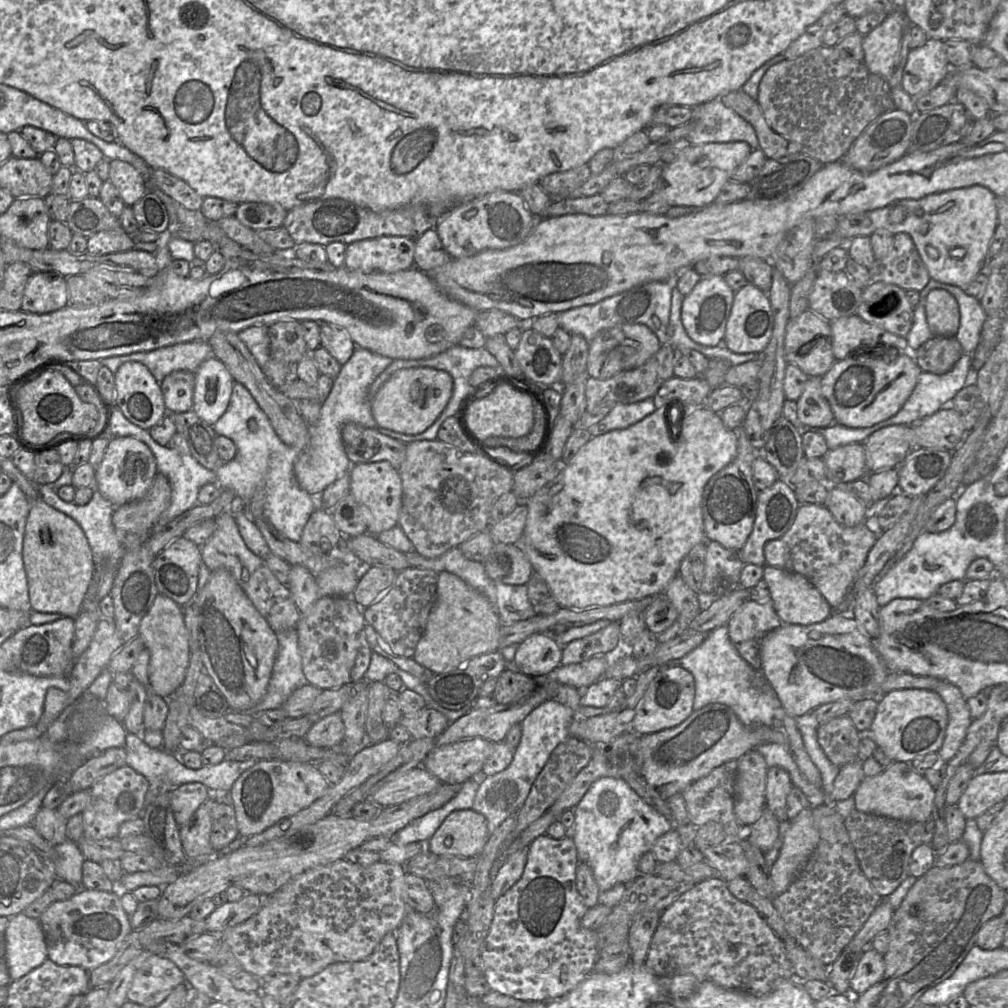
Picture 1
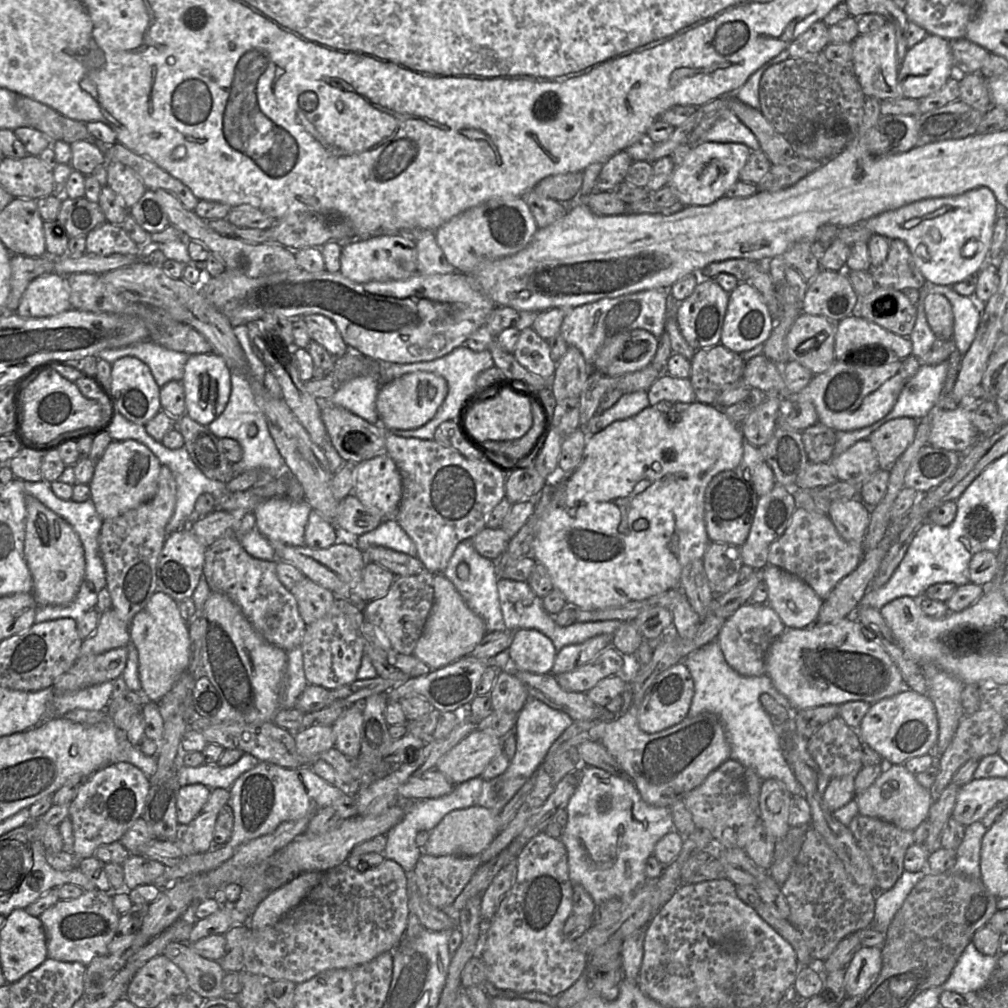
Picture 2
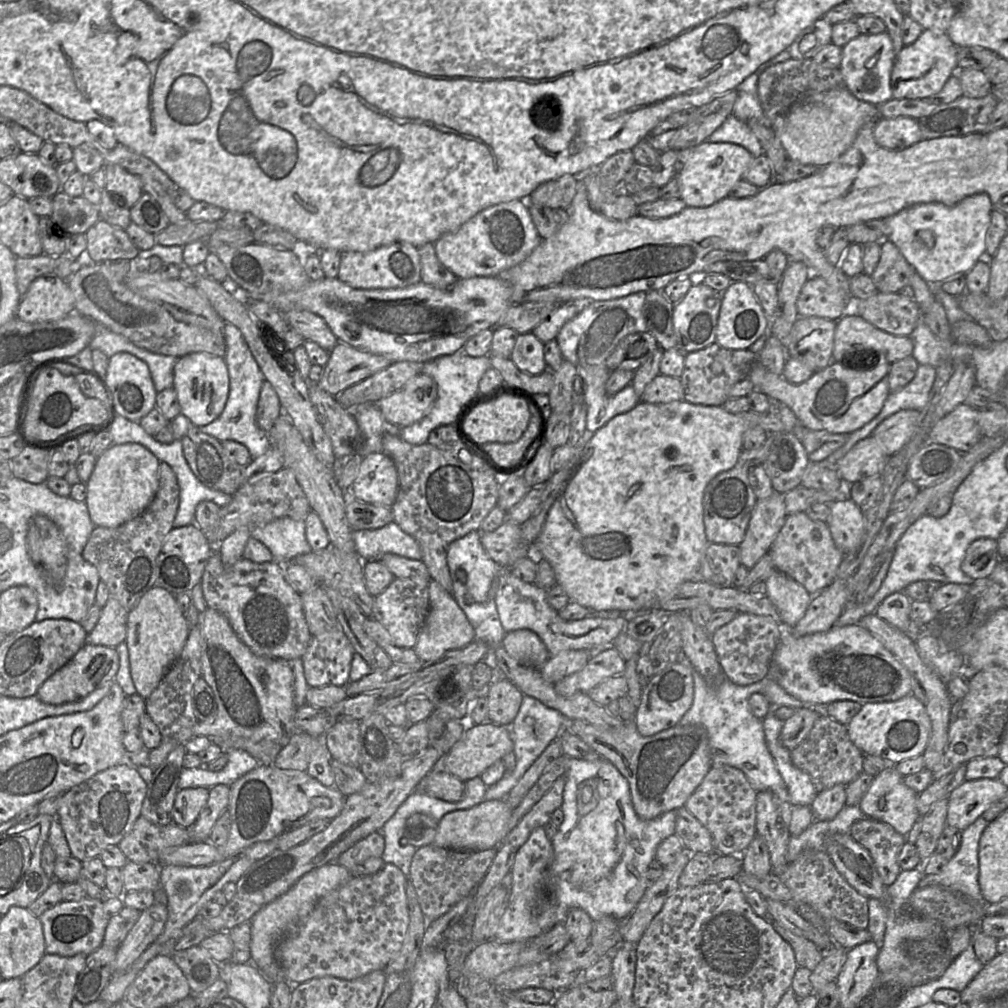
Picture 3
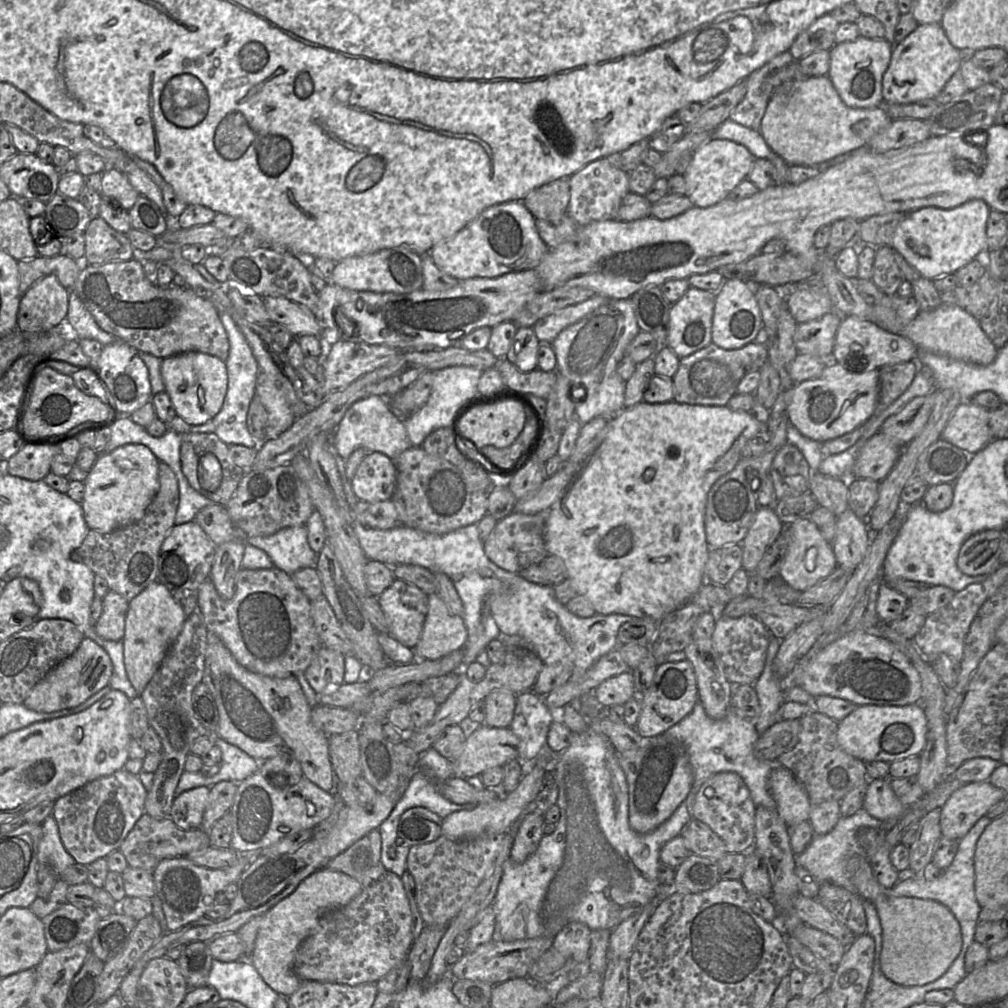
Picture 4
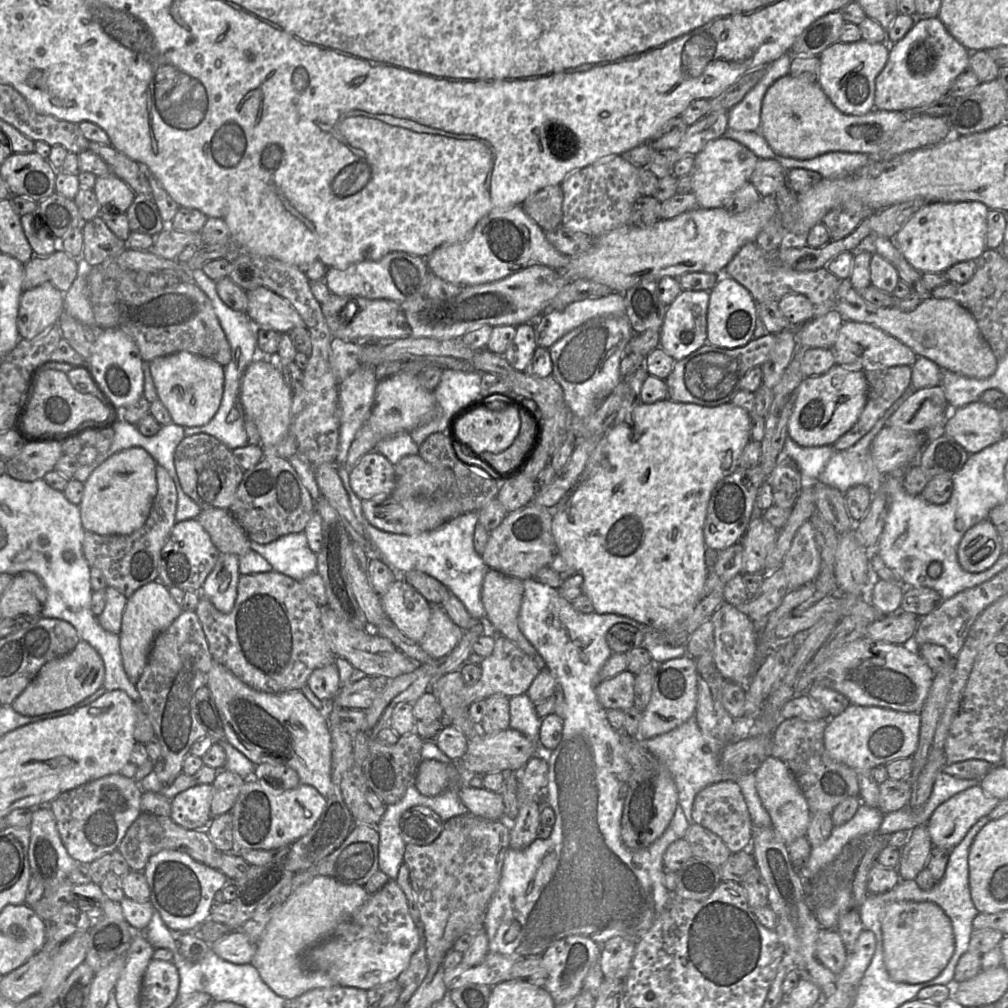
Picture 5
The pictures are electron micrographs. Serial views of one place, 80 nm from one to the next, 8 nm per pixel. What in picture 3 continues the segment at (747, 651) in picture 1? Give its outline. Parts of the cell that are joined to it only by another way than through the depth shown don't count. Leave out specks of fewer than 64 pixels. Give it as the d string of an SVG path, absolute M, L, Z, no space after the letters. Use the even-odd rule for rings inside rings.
M738 613L737 616L717 629L711 641L714 645L719 663L726 677L737 685L750 685L762 680L769 671L770 661L784 633L784 627L780 621L771 616L754 615L750 613Z

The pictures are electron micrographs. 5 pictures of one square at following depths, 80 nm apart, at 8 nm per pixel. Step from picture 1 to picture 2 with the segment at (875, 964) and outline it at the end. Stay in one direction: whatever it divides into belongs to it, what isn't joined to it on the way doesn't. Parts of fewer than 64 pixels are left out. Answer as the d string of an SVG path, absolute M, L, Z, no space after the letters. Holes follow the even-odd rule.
M860 947L845 968L844 986L847 997L866 992L882 968L881 948Z

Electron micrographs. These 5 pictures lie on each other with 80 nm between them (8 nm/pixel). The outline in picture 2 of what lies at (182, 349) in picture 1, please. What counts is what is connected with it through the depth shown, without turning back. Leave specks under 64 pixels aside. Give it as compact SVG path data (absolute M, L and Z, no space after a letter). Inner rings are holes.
M146 340L126 347L106 349L96 356L110 364L124 356L136 357L149 367L155 382L161 388L169 381L182 380L184 367L190 355L166 349Z

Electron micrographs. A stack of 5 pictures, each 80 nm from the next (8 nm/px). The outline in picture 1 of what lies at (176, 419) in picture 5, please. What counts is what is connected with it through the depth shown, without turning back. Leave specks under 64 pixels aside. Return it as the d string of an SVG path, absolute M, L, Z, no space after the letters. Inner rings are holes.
M218 358L204 360L195 371L192 410L212 426L226 411L234 382Z

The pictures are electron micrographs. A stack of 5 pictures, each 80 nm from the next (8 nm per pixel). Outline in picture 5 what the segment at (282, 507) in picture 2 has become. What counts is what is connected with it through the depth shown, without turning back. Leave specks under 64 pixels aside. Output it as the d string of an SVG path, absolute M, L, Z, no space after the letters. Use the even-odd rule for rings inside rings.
M304 531L283 535L267 544L250 540L250 549L264 557L274 571L297 581L317 571L317 554L308 546Z

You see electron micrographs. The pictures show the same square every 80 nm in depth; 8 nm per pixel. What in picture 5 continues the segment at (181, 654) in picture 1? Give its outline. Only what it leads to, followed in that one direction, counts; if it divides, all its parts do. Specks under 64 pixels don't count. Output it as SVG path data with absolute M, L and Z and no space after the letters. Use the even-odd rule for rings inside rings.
M155 580L137 589L128 599L122 615L119 633L122 664L128 678L136 685L147 664L155 638L166 630L183 611L168 588Z

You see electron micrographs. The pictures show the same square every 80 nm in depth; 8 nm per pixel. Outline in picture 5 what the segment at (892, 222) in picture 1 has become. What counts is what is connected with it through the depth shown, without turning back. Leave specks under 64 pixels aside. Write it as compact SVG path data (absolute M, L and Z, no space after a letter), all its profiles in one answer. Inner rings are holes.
M980 201L931 202L911 216L894 242L920 273L942 273L956 263L977 259L986 250L988 211Z

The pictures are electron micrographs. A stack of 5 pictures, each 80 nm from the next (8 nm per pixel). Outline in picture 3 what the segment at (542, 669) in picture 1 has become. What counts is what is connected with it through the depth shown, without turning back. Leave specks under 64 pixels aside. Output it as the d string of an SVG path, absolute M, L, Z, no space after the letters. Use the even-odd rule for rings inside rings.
M529 629L506 633L501 645L518 663L538 670L550 657L541 638Z

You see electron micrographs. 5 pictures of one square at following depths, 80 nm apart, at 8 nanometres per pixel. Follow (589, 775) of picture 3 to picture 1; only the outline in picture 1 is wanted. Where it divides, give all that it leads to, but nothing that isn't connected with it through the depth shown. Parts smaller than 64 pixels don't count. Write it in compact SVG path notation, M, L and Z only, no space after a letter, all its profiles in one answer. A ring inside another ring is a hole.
M602 777L595 781L573 808L573 812L574 826L568 835L575 843L579 862L585 862L591 868L599 892L606 891L618 883L630 884L639 874L638 861L641 855L651 851L654 842L673 828L667 818L648 805L621 778Z

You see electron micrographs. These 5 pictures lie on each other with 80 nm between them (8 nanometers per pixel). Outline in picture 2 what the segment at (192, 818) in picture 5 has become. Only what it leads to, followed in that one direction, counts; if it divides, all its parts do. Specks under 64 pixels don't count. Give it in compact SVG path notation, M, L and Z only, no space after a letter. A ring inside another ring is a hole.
M196 783L179 787L176 797L176 817L181 828L186 827L208 801L211 789Z

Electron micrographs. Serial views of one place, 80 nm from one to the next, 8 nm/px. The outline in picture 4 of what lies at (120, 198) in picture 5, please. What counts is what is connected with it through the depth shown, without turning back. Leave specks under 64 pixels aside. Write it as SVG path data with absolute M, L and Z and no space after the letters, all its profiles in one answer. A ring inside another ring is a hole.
M107 167L102 172L100 195L103 198L118 200L121 203L121 208L129 211L140 194L123 173L113 167Z

